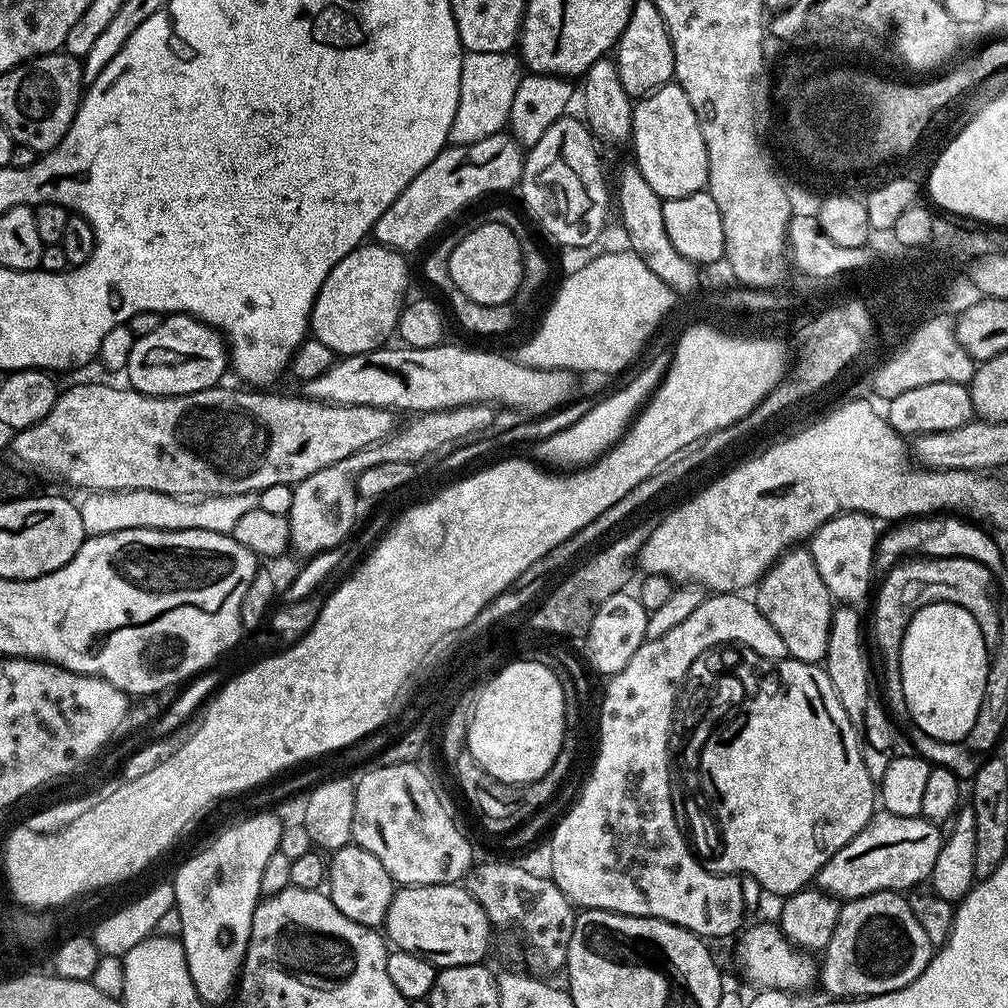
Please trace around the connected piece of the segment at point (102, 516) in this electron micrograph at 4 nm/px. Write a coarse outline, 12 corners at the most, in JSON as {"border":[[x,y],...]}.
{"border":[[88,492],[88,536],[131,528],[231,533],[255,492],[181,498]]}

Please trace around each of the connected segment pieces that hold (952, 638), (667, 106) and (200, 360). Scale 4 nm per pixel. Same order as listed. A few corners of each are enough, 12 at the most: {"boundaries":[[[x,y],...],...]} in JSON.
{"boundaries":[[[962,606],[906,626],[902,694],[915,727],[967,741],[990,646]],[[679,84],[633,107],[635,168],[661,200],[708,183],[706,142]],[[168,314],[137,336],[127,383],[147,396],[215,388],[223,336]]]}

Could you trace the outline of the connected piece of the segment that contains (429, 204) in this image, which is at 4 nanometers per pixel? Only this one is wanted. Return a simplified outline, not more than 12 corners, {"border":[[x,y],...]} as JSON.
{"border":[[507,131],[445,147],[371,231],[409,254],[455,212],[515,189]]}

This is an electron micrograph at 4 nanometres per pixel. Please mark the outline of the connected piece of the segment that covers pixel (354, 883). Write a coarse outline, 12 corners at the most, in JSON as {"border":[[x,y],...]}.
{"border":[[356,843],[331,853],[326,894],[379,929],[397,885]]}

